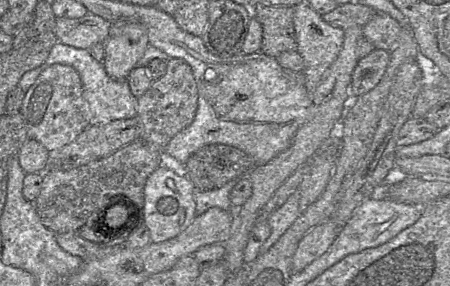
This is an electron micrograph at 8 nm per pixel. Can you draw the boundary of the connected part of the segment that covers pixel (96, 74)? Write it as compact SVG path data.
M57 43L51 49L46 61L39 67L26 72L18 86L26 93L38 76L49 66L63 64L73 67L80 75L83 85L83 98L89 110L90 125L102 125L114 120L129 119L137 116L138 99L131 93L128 79L114 80L106 72L103 62L94 59L89 49L79 49Z

